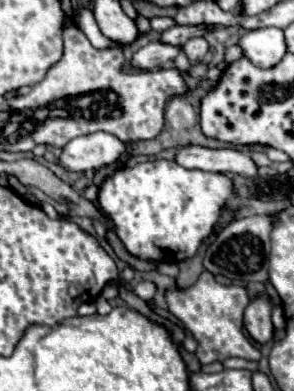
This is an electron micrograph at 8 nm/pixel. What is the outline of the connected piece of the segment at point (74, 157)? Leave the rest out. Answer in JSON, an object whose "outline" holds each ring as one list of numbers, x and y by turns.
{"outline":[[93,132,73,138,61,152,61,164,73,172,99,170,119,160,125,152,125,142,109,132]]}

